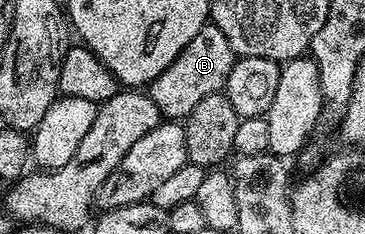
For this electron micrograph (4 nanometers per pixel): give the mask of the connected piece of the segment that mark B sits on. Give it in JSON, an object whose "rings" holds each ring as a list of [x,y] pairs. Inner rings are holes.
{"rings":[[[207,23],[194,34],[193,40],[187,44],[186,50],[158,74],[158,78],[150,85],[150,95],[154,106],[158,106],[161,117],[176,122],[186,118],[206,94],[223,92],[226,82],[230,78],[230,70],[237,62],[237,55],[233,52],[230,42],[226,42],[226,34],[218,30],[214,23]]]}

